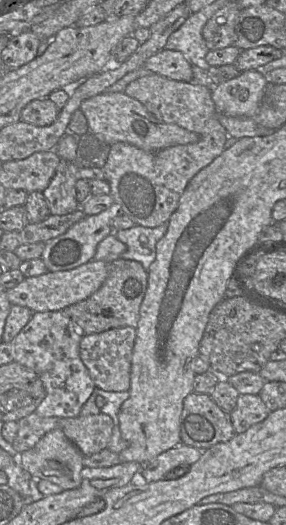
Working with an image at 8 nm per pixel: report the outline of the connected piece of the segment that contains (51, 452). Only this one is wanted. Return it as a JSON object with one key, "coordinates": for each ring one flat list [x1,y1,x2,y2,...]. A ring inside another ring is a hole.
{"coordinates":[[60,429,42,436,31,448,18,455,18,462,31,477,50,481,63,490,75,489,82,482,84,455]]}

